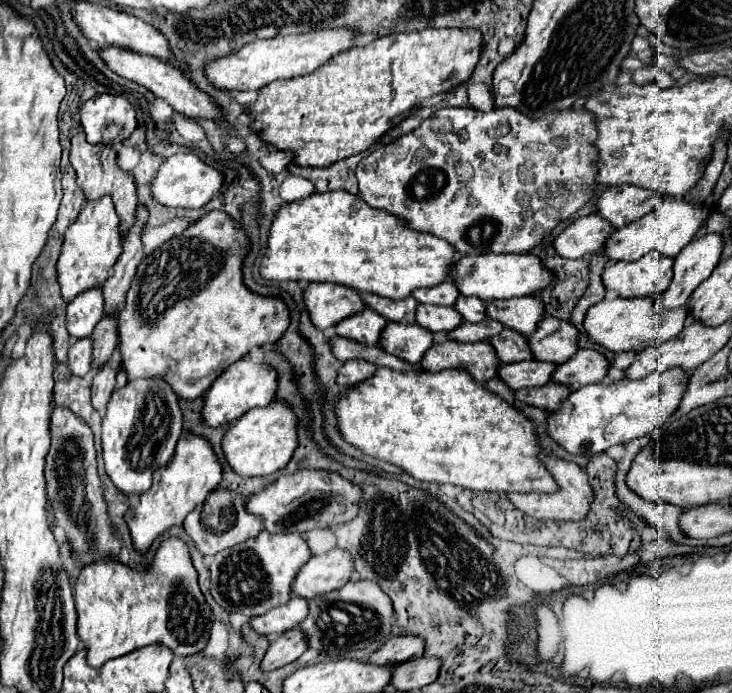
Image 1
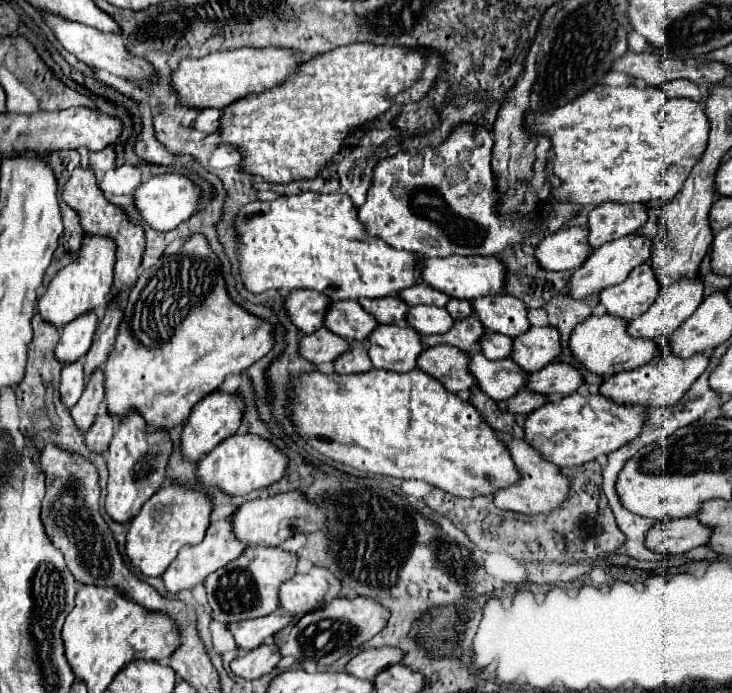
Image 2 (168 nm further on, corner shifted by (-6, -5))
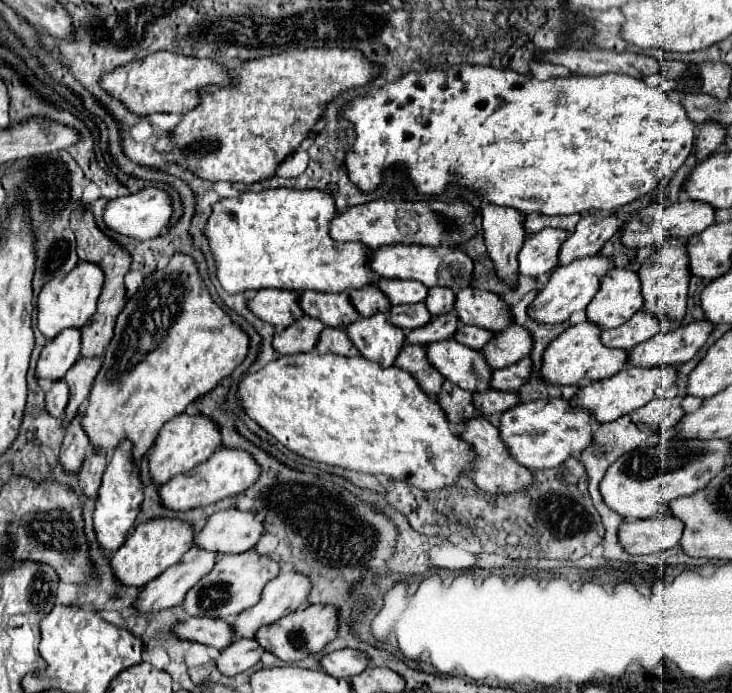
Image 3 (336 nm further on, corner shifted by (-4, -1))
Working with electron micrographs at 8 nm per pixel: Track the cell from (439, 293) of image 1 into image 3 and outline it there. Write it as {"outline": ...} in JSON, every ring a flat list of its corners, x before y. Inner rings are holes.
{"outline":[[382,278,378,282,378,288,388,296,392,306,422,302,426,298,426,292,428,292,428,288,424,284,414,282,414,280,388,280,388,278]]}

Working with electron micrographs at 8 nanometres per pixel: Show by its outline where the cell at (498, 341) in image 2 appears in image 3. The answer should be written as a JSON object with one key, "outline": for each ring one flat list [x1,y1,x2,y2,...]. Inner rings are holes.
{"outline":[[458,326,458,330,454,332,456,342,460,342,468,348,474,348,474,350,480,350,480,346,484,346,490,340,490,336,492,336,492,332,478,328,478,326]]}

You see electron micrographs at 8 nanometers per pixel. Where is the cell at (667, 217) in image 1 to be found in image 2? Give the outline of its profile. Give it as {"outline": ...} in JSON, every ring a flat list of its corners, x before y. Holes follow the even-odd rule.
{"outline":[[630,234,624,238,618,238,614,242,608,242,596,250,590,252,590,258,586,260,586,264,582,264,578,270,574,270,572,278,570,278,570,294,574,298,586,298,594,292,604,290,610,284,620,284,624,282,624,278,640,264,644,264,646,260,650,260,652,256,652,238,648,236,640,236,640,234]]}

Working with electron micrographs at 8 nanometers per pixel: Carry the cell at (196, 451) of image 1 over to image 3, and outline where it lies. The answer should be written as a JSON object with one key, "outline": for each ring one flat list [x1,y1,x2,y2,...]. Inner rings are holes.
{"outline":[[158,518,136,526,128,534,124,546,120,546,120,550,116,550,116,554,110,560,114,578,122,586,134,586,134,588,146,586,150,580,158,578,166,568,176,564,192,548,192,536,194,530,190,528,190,524,170,518]]}

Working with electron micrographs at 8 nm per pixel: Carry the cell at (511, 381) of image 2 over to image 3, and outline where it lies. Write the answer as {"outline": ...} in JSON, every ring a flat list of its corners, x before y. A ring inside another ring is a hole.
{"outline":[[450,338,426,344,426,358,446,380,460,388,468,392,488,390,492,368,484,362,484,356,478,350,460,346,454,338]]}

